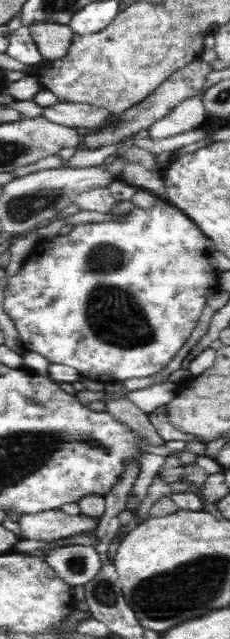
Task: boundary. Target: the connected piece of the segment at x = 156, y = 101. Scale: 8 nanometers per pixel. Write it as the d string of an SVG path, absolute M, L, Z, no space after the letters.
M195 57L189 64L186 64L183 68L177 69L165 82L162 82L157 90L153 94L147 96L145 100L141 101L141 104L133 106L131 110L125 112L124 116L125 126L121 128L107 128L95 136L89 136L85 143L91 145L91 148L99 148L108 144L113 144L119 137L127 135L135 135L141 129L148 129L149 126L160 122L163 118L166 118L167 114L171 112L175 106L181 104L187 98L191 98L197 94L201 94L205 90L207 74L209 74L209 63L203 61L200 57Z

